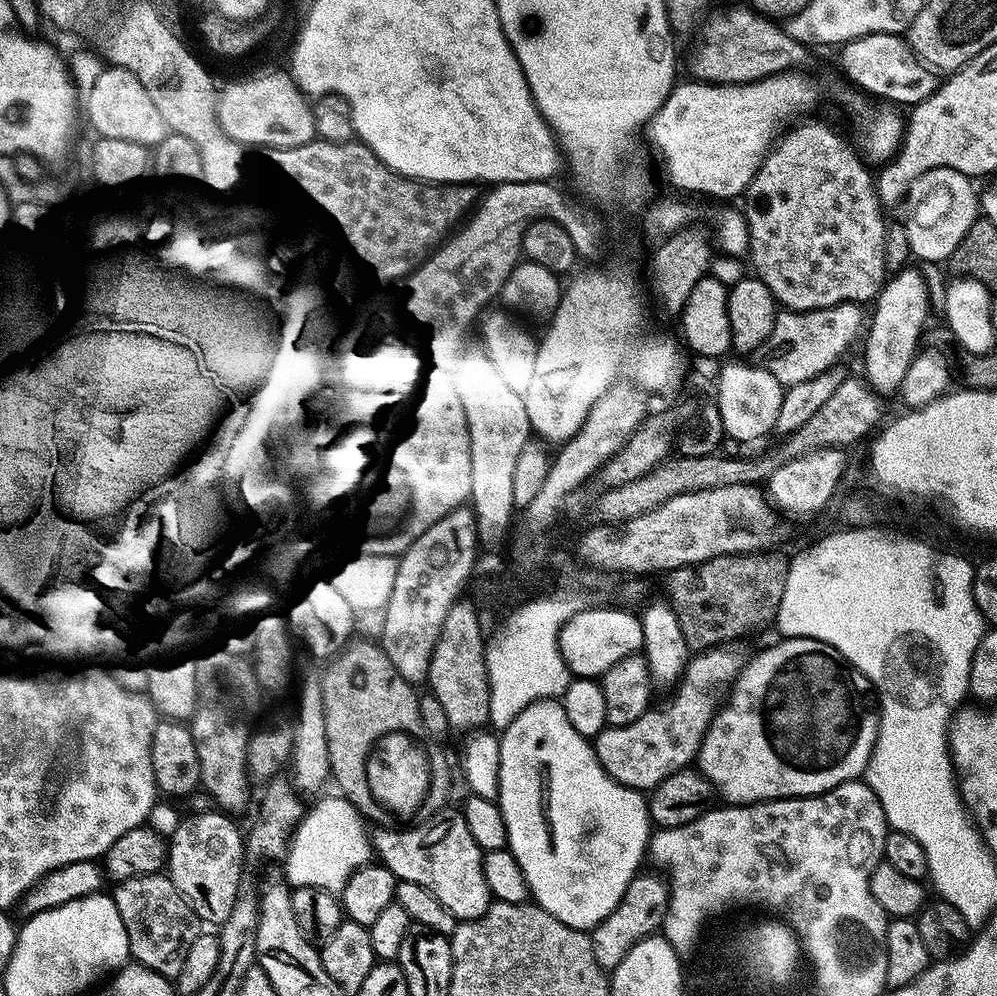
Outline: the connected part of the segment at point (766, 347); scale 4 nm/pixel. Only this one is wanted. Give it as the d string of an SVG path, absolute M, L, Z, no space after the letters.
M839 304L833 308L823 308L810 312L777 311L774 328L762 347L763 367L767 368L769 374L783 386L791 386L798 382L806 382L810 378L818 378L823 372L837 367L841 363L839 360L851 350L852 343L856 339L858 339L857 341L861 339L866 328L866 312L864 311L865 309L859 304Z

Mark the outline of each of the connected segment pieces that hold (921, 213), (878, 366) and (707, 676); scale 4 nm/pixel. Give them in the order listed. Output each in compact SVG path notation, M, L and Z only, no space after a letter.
M935 167L919 175L905 197L909 208L904 225L913 257L918 261L943 263L951 256L966 232L980 216L980 196L971 177L949 167Z
M907 266L900 272L891 273L885 279L880 295L874 301L876 309L870 312L870 325L866 330L864 344L863 379L881 397L899 393L900 383L906 370L917 356L926 332L928 320L928 284L924 276L913 266Z
M723 646L693 655L675 689L676 701L665 708L656 707L642 718L626 726L604 728L594 738L598 762L604 773L621 788L633 788L635 792L651 793L670 774L681 772L699 757L700 747L708 727L722 704L720 691L735 681L742 659L735 647Z

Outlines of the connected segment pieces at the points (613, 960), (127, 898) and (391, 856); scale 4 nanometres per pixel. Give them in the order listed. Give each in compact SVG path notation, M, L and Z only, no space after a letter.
M637 874L633 878L626 894L620 899L619 906L597 928L591 929L594 956L598 958L598 962L605 970L619 966L622 958L626 958L626 954L630 954L630 950L634 950L638 942L661 931L664 916L668 912L670 889L659 875L658 877L644 875Z
M157 874L121 880L113 888L116 889L111 889L110 895L118 906L122 926L126 926L129 957L142 967L169 978L182 974L190 946L202 935L202 922L186 898L178 894L171 876Z
M463 815L447 816L440 818L445 820L437 819L427 827L408 826L403 830L397 830L392 826L377 827L376 833L373 831L370 836L372 847L379 863L389 868L397 881L418 882L418 886L426 886L426 890L430 890L430 894L434 894L434 898L438 898L438 902L442 902L442 906L446 906L446 910L450 910L450 914L454 914L457 921L481 920L494 903L493 894L486 884L484 852L474 840Z

